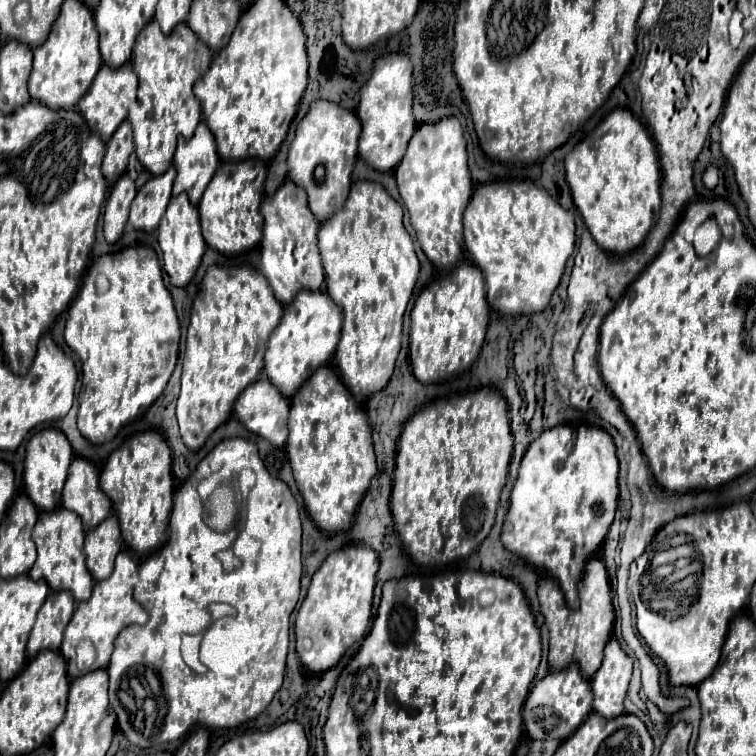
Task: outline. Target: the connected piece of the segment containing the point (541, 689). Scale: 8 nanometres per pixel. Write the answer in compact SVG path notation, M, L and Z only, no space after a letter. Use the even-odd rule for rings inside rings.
M570 666L560 672L550 672L546 678L534 684L528 700L524 704L524 728L530 738L536 740L566 740L574 730L586 720L592 712L592 690L590 682L586 682L578 670L578 666Z

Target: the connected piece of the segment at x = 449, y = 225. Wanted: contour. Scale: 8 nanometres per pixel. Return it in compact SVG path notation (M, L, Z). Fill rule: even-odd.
M444 118L432 126L422 124L414 132L402 162L394 170L416 238L438 270L454 268L462 256L462 214L474 190L466 162L466 140L460 122L456 118Z

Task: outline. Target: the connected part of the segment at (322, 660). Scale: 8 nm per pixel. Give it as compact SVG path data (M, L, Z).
M350 544L344 550L332 552L312 576L308 594L294 622L296 654L308 672L322 674L334 668L344 652L364 636L372 616L376 572L378 554L366 544Z

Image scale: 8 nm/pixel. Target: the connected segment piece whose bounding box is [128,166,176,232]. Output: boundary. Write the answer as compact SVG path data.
M170 166L164 174L152 176L136 194L130 214L128 214L128 224L134 230L144 230L144 232L154 232L158 228L158 222L162 214L166 212L166 206L172 196L172 184L176 178L174 166Z

